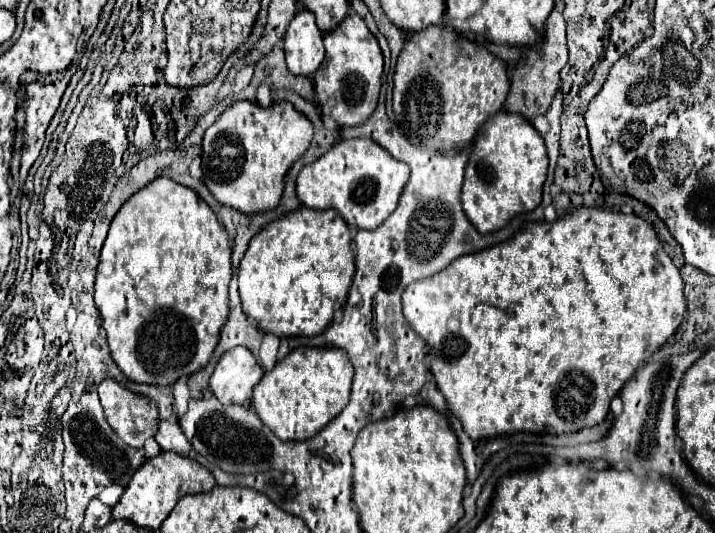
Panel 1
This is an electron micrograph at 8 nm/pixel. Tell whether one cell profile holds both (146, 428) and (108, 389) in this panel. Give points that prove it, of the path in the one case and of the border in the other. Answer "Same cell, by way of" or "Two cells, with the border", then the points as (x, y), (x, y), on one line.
Same cell, by way of (149, 418), (118, 390)

